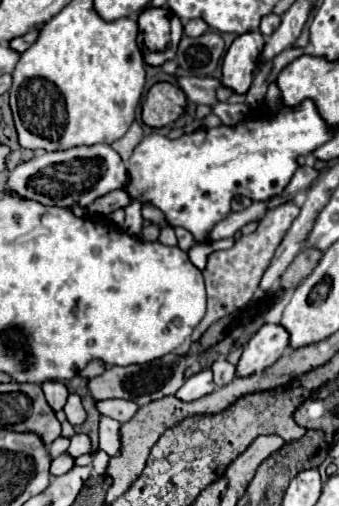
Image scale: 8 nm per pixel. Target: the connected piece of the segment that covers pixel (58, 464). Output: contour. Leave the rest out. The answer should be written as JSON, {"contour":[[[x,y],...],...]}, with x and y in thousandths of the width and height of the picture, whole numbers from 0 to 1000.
{"contour":[[[180,897],[180,901],[168,901],[168,905],[150,913],[145,933],[150,933],[150,941],[180,941],[180,937],[198,937],[209,925],[215,925],[215,905]]]}

